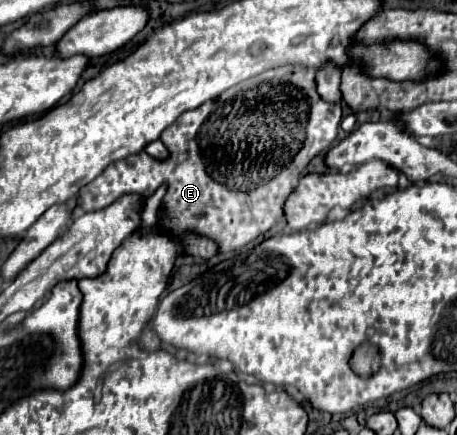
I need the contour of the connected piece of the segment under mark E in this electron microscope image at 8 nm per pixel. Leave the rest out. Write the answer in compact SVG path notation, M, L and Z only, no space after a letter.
M280 67L266 71L258 77L238 83L230 91L222 93L222 97L208 101L194 111L182 113L168 129L164 129L160 137L170 153L166 159L154 159L142 151L122 161L110 163L100 177L80 189L80 209L98 211L126 193L150 197L162 183L166 183L168 193L164 195L160 213L166 213L166 217L162 217L162 227L172 237L180 239L184 231L194 231L214 239L222 253L236 251L258 235L266 233L272 225L276 225L278 219L282 219L286 197L292 193L310 159L316 153L330 149L338 135L340 119L342 107L338 103L328 103L318 95L314 69Z

